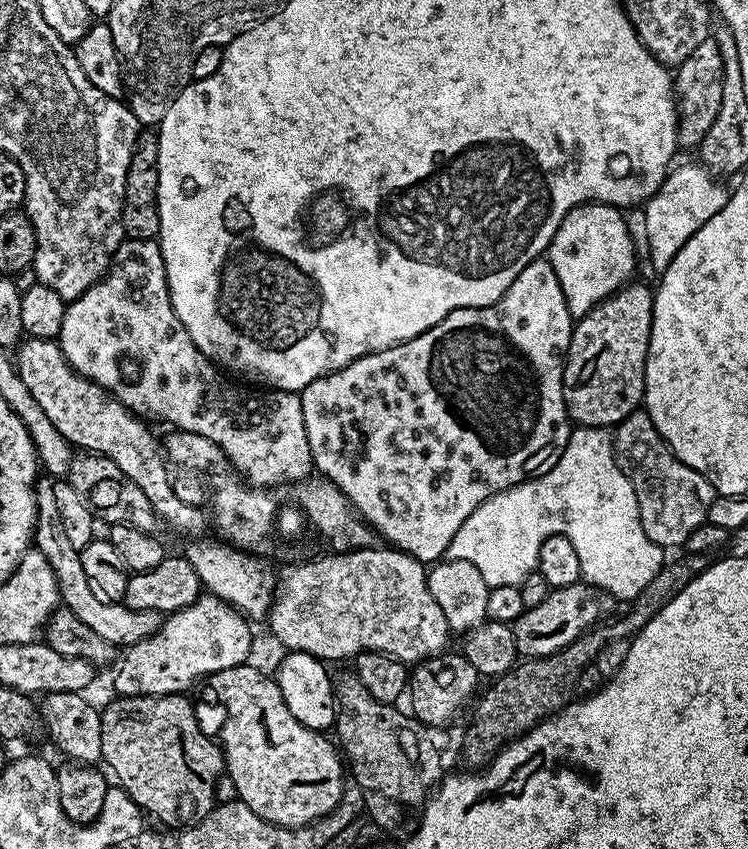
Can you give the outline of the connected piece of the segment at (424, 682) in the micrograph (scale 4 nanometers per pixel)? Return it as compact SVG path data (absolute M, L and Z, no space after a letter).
M445 650L438 656L430 656L421 660L410 672L410 687L407 689L407 699L412 699L410 712L425 728L437 730L444 728L464 708L468 699L471 701L477 693L476 683L481 683L481 676L474 666L464 657L463 651Z

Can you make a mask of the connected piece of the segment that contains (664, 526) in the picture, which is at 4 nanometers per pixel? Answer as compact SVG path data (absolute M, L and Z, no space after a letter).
M637 410L629 414L612 432L612 449L618 466L634 486L638 498L638 514L646 538L659 548L671 550L687 545L690 534L708 519L710 502L718 494L710 481L698 470L686 466L665 444L662 434L650 422L647 412Z

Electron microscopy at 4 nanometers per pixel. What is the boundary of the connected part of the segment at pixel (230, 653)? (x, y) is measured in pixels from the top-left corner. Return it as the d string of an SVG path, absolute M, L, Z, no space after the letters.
M201 594L182 610L165 615L154 635L123 649L115 665L117 693L120 696L184 694L191 684L198 683L200 679L201 683L218 670L230 670L239 664L249 663L252 628L247 622L227 601L211 594Z

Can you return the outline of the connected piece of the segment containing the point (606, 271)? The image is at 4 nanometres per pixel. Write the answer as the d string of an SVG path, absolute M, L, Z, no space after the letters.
M579 204L574 210L562 218L558 230L548 247L546 258L552 264L554 274L558 274L558 282L562 286L562 294L566 298L566 306L574 318L585 316L594 306L598 306L607 296L624 287L633 279L632 271L636 268L636 244L632 241L632 232L624 221L625 213L610 204Z

